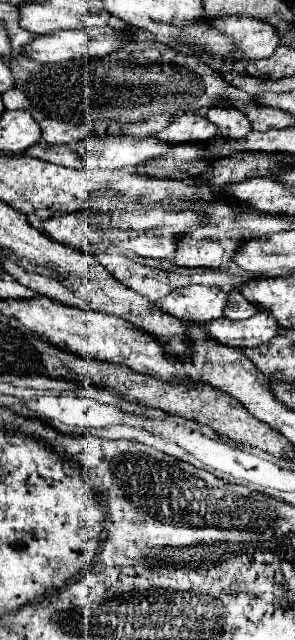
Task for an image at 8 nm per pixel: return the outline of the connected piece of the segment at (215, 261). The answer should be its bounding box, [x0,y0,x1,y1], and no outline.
[172,237,240,267]

